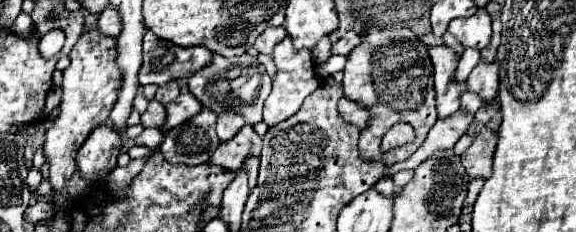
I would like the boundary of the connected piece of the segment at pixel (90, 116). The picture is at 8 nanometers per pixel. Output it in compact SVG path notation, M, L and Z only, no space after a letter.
M96 28L82 32L82 38L70 52L70 66L64 70L62 90L60 112L46 132L44 150L54 190L68 194L66 182L76 170L76 154L88 134L108 120L112 102L116 102L116 94L120 90L120 70L116 70L116 38L104 38L104 34L96 34Z

